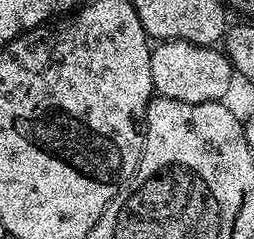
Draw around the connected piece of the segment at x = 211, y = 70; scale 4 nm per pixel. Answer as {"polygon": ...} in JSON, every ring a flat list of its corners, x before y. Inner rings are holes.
{"polygon":[[185,40,158,42,151,51,150,70,155,93,178,102,220,101,230,91,235,72,226,54,212,46,189,44]]}

